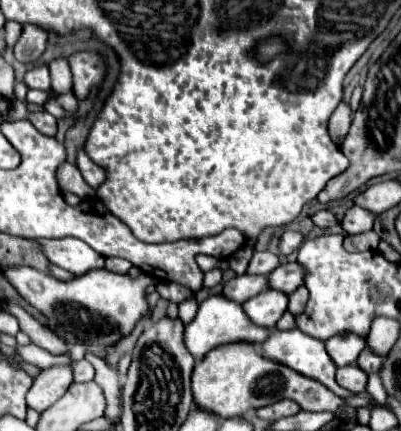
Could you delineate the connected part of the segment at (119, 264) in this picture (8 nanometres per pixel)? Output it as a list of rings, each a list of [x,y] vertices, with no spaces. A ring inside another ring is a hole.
[[[107,258],[105,268],[107,268],[107,270],[113,270],[113,272],[125,274],[125,272],[129,272],[129,268],[133,268],[133,264],[127,262],[127,260],[123,260],[123,258]]]

